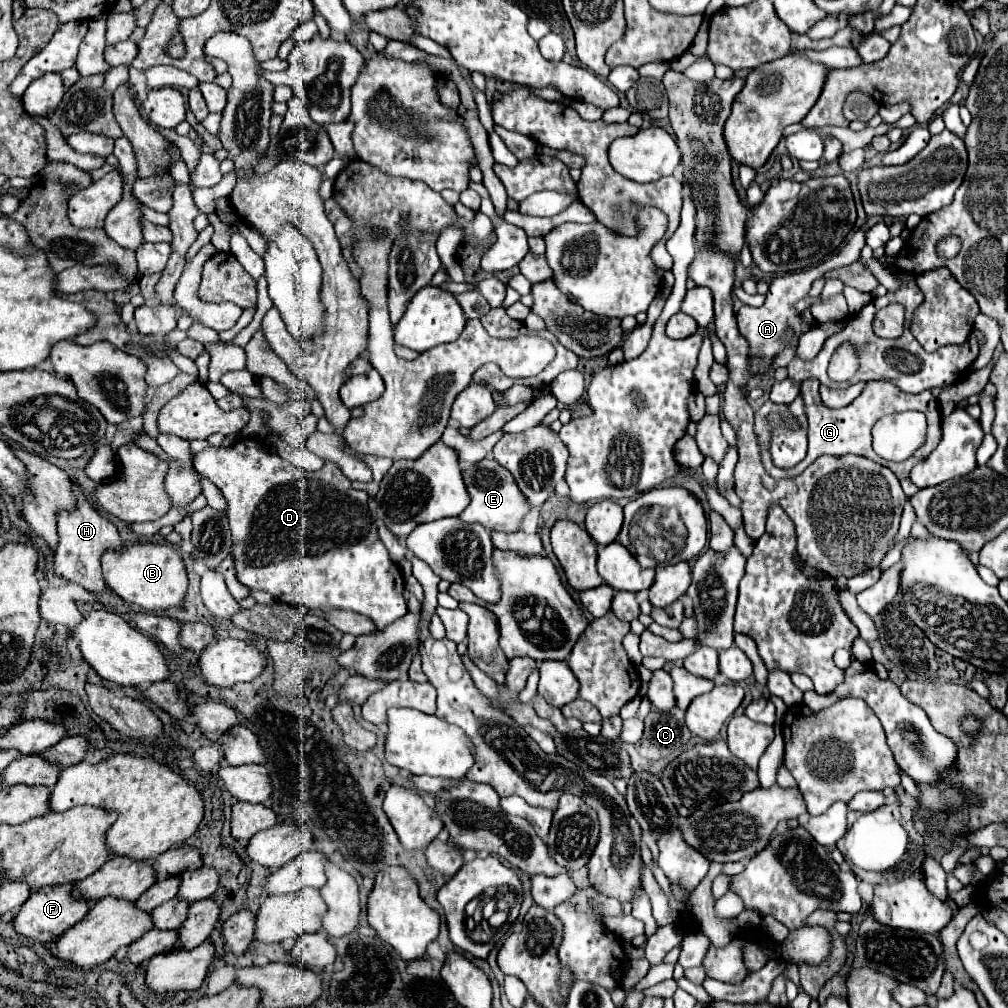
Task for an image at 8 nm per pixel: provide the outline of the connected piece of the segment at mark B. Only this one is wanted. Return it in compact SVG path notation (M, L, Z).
M130 542L120 550L106 550L106 554L102 554L102 576L106 586L118 596L148 612L164 612L172 606L178 606L186 596L188 586L182 556L172 544L166 542Z

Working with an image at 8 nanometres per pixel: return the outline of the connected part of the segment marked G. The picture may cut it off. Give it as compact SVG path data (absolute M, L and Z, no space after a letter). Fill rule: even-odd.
M804 380L802 382L802 398L804 398L804 412L806 412L806 418L808 418L808 454L806 458L794 466L792 470L782 470L782 468L776 468L772 464L772 459L769 453L769 444L771 440L771 425L768 421L768 416L772 412L782 412L786 416L786 426L788 428L796 428L796 422L792 420L790 412L788 412L788 406L784 404L776 404L771 400L764 402L764 406L760 410L756 410L754 414L754 432L756 432L756 438L758 438L758 444L760 444L760 456L762 456L762 464L766 468L766 472L772 476L772 478L794 478L798 474L802 474L818 456L824 456L824 454L830 454L830 456L844 456L844 454L856 454L856 456L864 456L864 458L870 458L886 468L890 468L900 480L908 478L910 476L910 470L916 462L920 462L922 458L926 458L940 442L940 436L942 436L942 416L938 412L938 402L936 398L930 394L930 390L926 392L920 392L920 394L906 394L902 390L898 390L898 386L894 386L892 382L886 382L886 380L878 380L878 382L870 382L866 384L866 388L862 390L862 394L852 402L848 404L846 408L840 408L840 410L832 410L832 408L826 408L820 400L820 394L818 394L818 386L820 382L818 380ZM904 410L918 410L926 416L928 420L928 434L926 434L926 440L924 440L924 446L918 448L918 452L910 457L910 459L904 462L889 462L876 456L876 452L872 450L872 444L870 444L870 430L874 426L874 422L886 414L894 414L894 412L904 412Z

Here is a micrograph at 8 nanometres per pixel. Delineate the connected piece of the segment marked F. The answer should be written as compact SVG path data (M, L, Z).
M68 884L68 886L44 886L42 890L32 892L32 896L26 900L24 908L14 918L16 932L24 934L26 938L48 944L54 938L62 936L64 930L78 924L86 916L86 912L90 910L90 906L88 906L88 902L84 898L74 898L72 896L72 890L70 890L72 886L74 884Z

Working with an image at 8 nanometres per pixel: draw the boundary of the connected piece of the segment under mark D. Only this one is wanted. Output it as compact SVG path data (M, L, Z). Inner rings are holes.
M244 438L244 440L236 442L236 444L232 444L230 448L210 446L210 448L202 450L202 452L198 452L194 456L194 466L198 468L200 474L208 474L208 480L220 488L220 492L224 494L224 498L228 502L228 512L226 514L228 514L228 520L230 520L230 530L232 530L232 540L234 540L232 554L234 554L234 560L236 560L238 580L244 586L266 590L266 592L270 592L280 602L298 604L298 606L308 608L308 610L322 610L324 612L324 610L330 610L330 608L346 608L346 610L352 610L352 612L368 616L376 624L378 630L382 630L384 626L388 626L390 622L394 622L396 618L400 618L400 616L404 616L408 612L404 596L402 596L402 590L404 590L402 572L390 560L386 546L378 538L378 528L374 524L374 518L370 518L370 510L368 510L368 494L354 490L350 486L350 480L342 474L342 470L340 470L338 464L326 460L324 466L320 470L316 470L316 472L300 470L292 462L284 460L282 456L278 456L278 452L272 450L268 444L262 446L262 442L256 440L256 438Z

